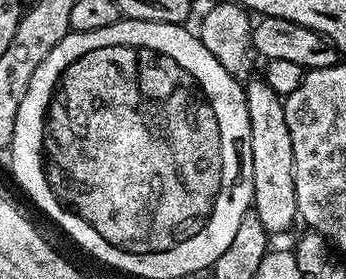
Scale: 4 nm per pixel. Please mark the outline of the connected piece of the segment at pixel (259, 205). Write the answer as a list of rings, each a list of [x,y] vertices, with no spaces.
[[[261,78],[246,81],[245,102],[249,110],[249,150],[253,150],[253,211],[261,218],[261,226],[269,234],[283,232],[291,223],[296,223],[297,192],[293,174],[293,138],[289,138],[289,122],[285,122],[284,97],[279,96]]]

